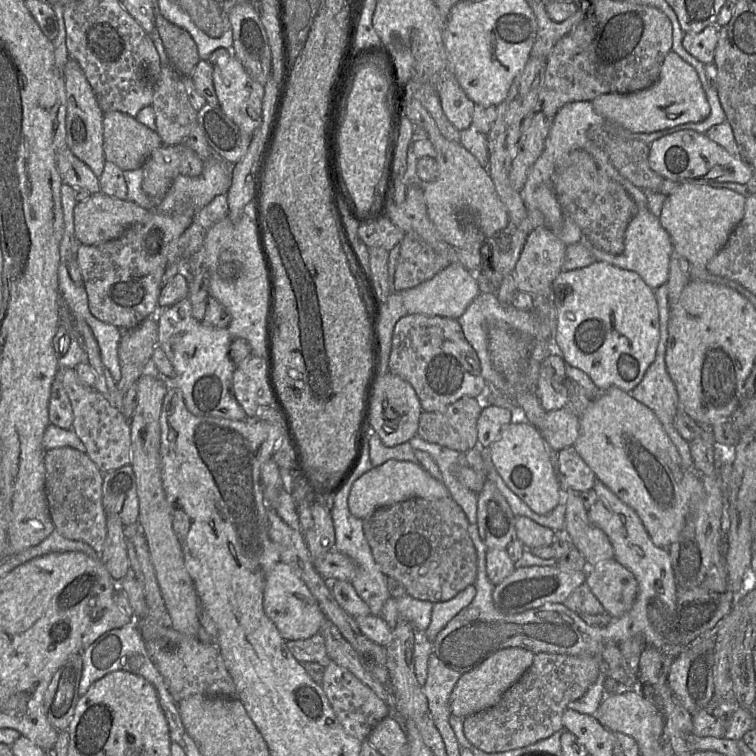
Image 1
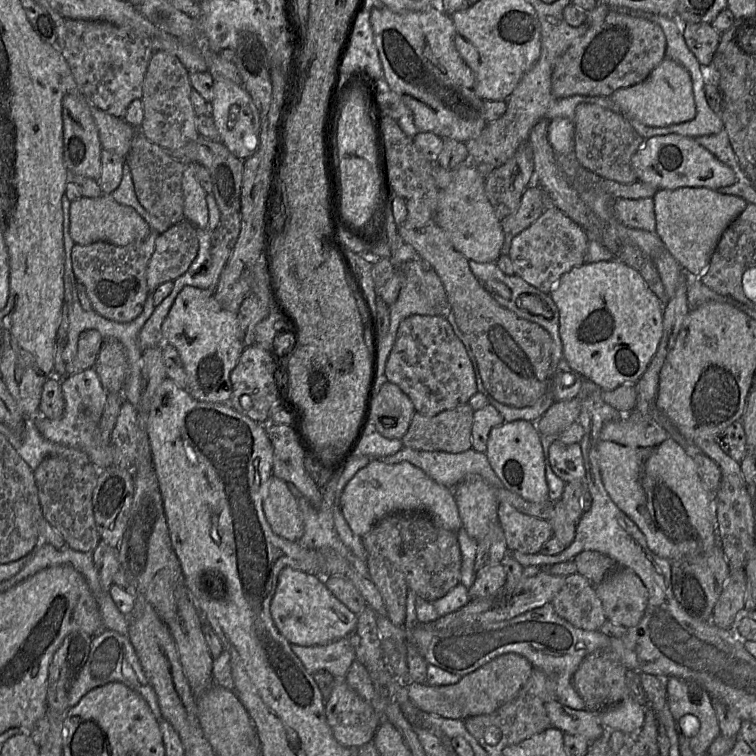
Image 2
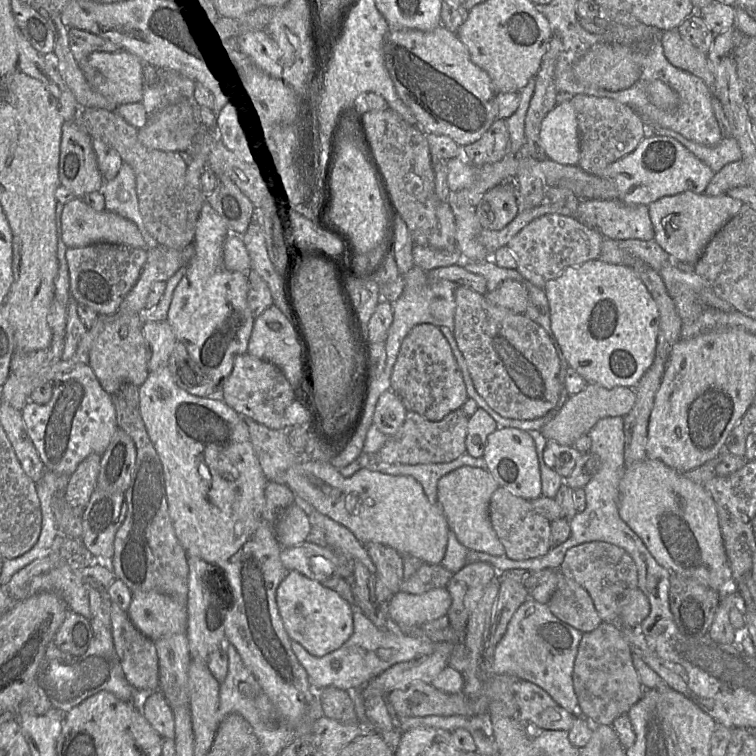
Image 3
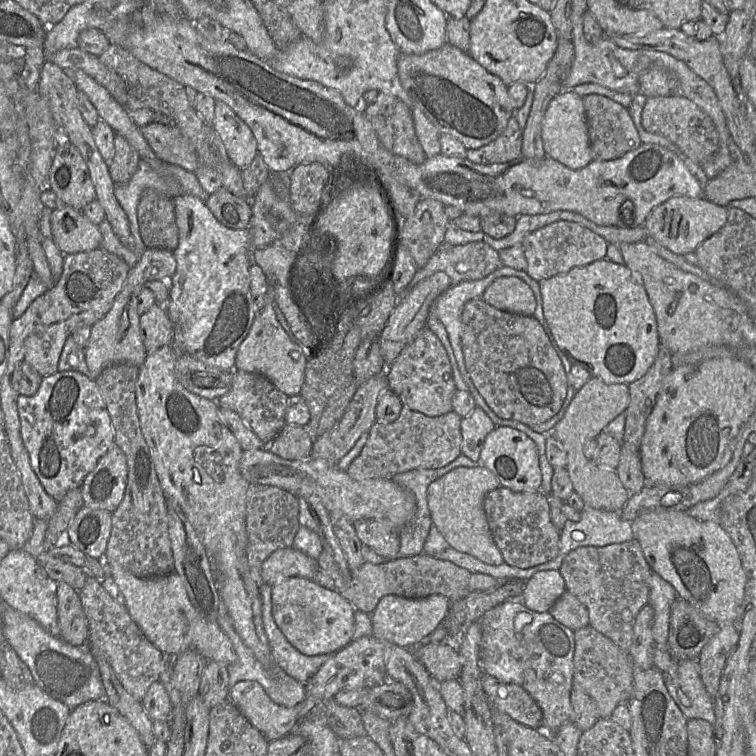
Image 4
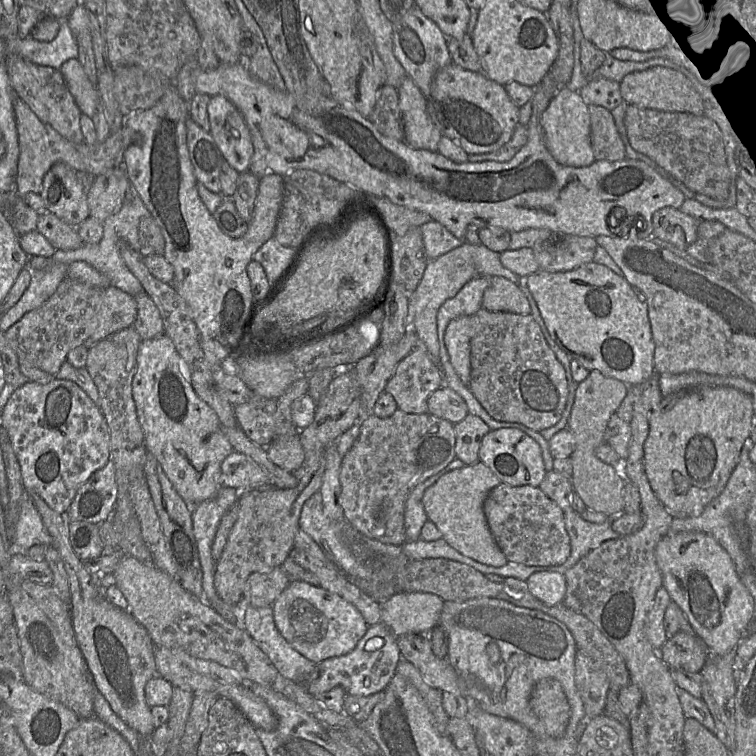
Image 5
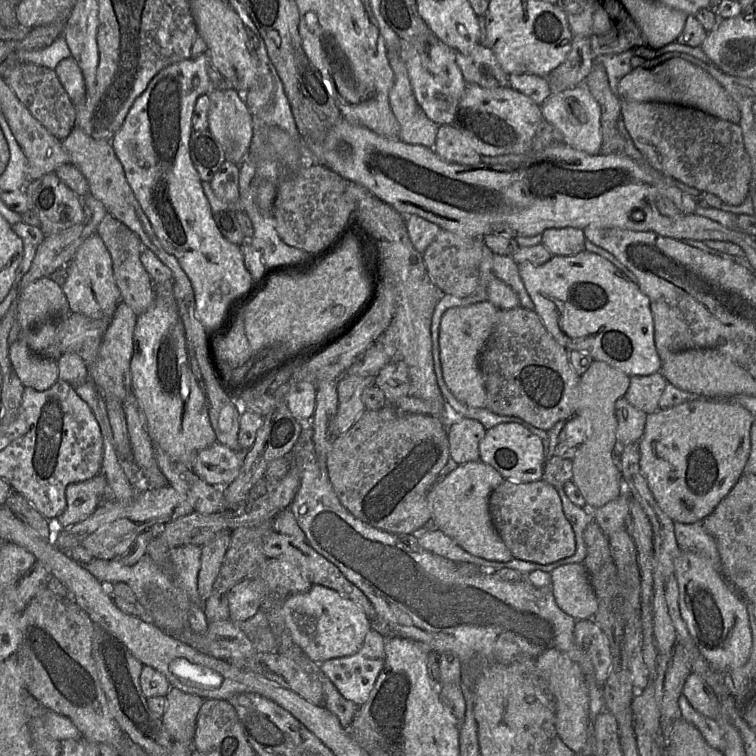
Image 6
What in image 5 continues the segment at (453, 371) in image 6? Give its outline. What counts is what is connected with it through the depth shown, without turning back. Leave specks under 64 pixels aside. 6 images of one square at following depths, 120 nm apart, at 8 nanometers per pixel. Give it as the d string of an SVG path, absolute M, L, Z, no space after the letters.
M475 314L466 315L451 320L444 334L451 363L461 381L468 386L471 378L471 339L476 329Z

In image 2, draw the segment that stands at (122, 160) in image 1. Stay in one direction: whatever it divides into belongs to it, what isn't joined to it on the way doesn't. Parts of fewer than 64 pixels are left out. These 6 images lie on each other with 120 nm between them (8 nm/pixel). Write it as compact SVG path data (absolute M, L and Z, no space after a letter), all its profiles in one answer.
M90 105L97 126L102 149L115 153L122 159L127 156L136 128L119 118Z

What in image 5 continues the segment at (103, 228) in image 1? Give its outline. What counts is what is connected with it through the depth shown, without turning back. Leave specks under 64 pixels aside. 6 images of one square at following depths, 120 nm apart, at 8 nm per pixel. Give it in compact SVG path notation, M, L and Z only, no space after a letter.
M50 212L39 213L37 231L40 232L56 250L76 250L84 245L75 227L65 223Z

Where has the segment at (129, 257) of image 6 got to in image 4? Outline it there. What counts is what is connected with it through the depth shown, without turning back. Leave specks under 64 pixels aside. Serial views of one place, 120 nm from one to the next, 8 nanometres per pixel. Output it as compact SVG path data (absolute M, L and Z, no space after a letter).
M155 303L140 316L140 334L147 354L172 344L174 325L164 305Z

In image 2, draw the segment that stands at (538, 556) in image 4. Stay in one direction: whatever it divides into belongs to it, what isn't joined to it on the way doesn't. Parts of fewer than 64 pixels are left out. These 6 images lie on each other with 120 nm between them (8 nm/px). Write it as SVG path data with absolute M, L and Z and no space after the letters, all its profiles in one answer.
M498 503L497 516L509 552L537 554L553 536L549 520L524 514L508 503Z

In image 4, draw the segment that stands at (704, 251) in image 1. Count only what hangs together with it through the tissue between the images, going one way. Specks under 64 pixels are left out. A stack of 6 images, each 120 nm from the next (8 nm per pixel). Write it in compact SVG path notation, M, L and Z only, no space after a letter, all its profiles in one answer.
M703 195L698 198L677 196L655 207L648 215L644 226L648 236L659 244L678 255L684 255L695 251L703 241L722 228L728 213L728 207L719 206Z

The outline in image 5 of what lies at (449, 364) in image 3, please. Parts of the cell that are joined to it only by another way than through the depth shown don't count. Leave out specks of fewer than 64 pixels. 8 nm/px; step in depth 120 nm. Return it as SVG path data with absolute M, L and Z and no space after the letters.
M417 345L398 365L385 392L395 399L398 409L413 414L428 413L428 398L443 384L441 369L423 345Z

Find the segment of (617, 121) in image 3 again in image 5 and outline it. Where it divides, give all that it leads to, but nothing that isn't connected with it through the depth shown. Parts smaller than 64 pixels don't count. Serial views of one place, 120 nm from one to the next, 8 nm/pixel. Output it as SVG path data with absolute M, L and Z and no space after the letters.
M589 105L590 142L595 160L626 159L625 144L618 132L612 111Z

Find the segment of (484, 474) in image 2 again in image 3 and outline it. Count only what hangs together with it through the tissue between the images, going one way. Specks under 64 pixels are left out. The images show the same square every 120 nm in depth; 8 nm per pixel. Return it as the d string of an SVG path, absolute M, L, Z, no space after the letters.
M466 452L450 462L415 465L390 464L380 460L376 453L367 454L375 454L375 457L372 459L376 464L373 464L371 470L394 476L412 476L422 485L424 493L431 503L437 503L437 483L445 474L462 466L473 466L487 470L483 457L475 458Z

